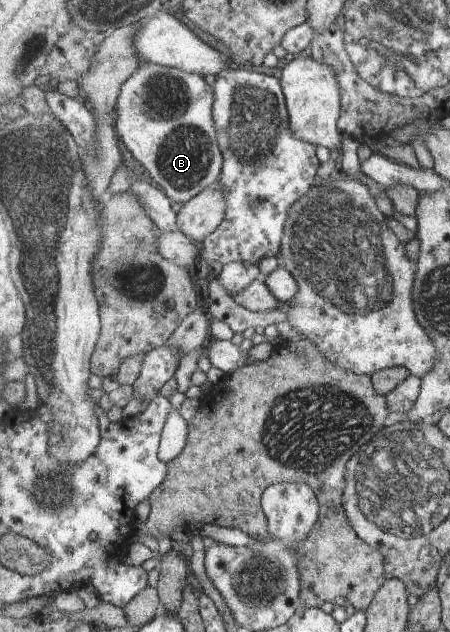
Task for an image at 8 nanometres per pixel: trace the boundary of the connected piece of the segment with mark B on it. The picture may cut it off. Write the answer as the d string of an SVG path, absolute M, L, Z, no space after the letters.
M145 62L124 82L118 98L117 121L114 127L130 153L144 166L153 183L174 202L182 205L202 194L223 175L223 152L217 140L212 106L214 89L204 75Z

